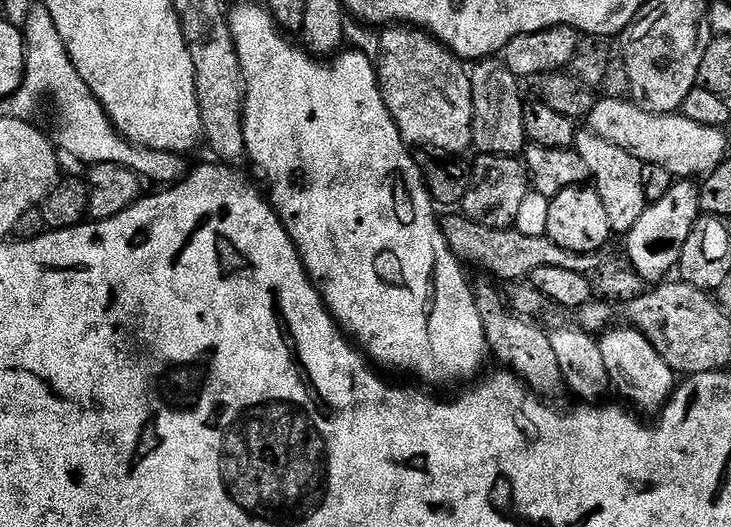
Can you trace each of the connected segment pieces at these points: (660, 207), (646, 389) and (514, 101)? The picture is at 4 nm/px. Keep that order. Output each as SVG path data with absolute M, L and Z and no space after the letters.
M692 178L677 179L662 194L662 198L651 201L648 209L638 218L634 230L626 234L628 252L626 259L638 270L640 277L646 282L660 282L668 271L675 269L680 262L682 246L686 246L686 238L690 238L690 230L700 219L700 184Z
M631 326L616 327L609 327L599 337L602 359L606 362L606 374L610 374L612 388L620 391L637 413L659 413L676 390L678 374L668 365L666 358L662 358L662 354L650 346L648 339L639 330Z
M503 59L477 60L471 65L472 142L477 153L486 156L519 157L528 135L524 125L525 97L520 97L521 81L504 65Z

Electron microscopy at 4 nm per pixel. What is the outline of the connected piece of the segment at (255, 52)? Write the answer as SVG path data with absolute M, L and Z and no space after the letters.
M263 3L240 4L233 12L231 9L227 17L228 25L232 28L232 41L238 50L238 62L242 66L240 77L244 79L244 151L247 159L252 159L268 175L268 180L272 183L271 203L280 216L280 221L286 226L294 246L299 250L304 269L315 282L336 323L351 337L357 349L363 352L377 369L385 373L405 372L408 376L417 376L421 380L417 381L424 386L456 384L459 380L470 379L471 376L479 377L484 359L489 359L490 349L486 330L482 326L482 314L478 314L476 294L470 280L468 284L467 278L464 277L465 265L456 259L456 255L446 242L444 231L440 229L440 220L438 215L436 216L438 205L428 192L424 175L416 164L415 155L410 151L409 145L404 143L390 110L386 110L373 57L371 60L364 52L344 50L325 62L309 55L303 47L295 48L290 41L283 40L288 38L282 35L281 29L272 18L272 13Z

